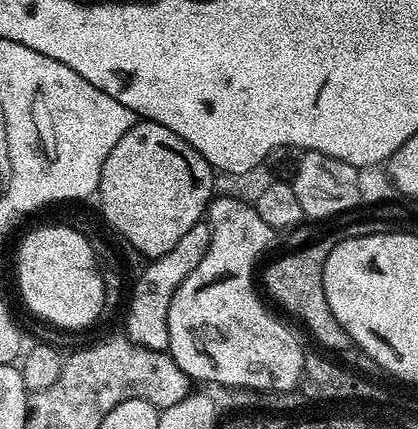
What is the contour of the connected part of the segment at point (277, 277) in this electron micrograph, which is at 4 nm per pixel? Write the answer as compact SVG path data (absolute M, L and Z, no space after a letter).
M315 241L304 249L295 249L276 261L271 261L261 269L261 285L267 288L266 296L276 301L291 317L296 317L305 328L311 332L311 337L319 345L324 345L333 352L342 354L352 348L351 337L337 323L337 315L333 315L329 308L329 299L325 299L325 283L323 272L325 271L325 259L329 259L329 251L332 242Z

